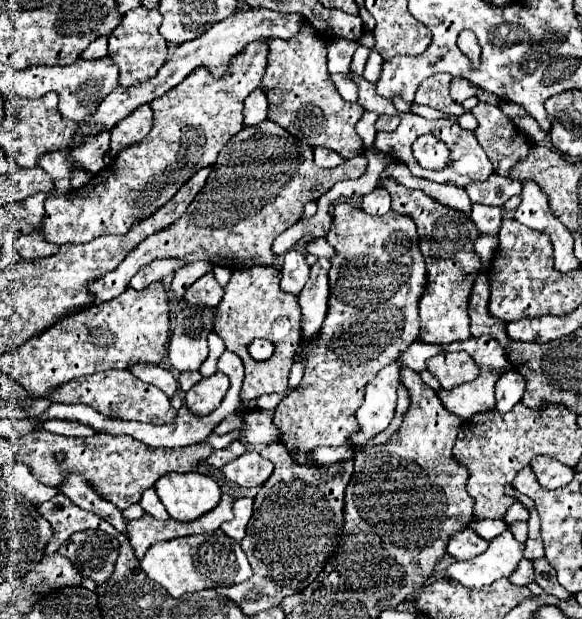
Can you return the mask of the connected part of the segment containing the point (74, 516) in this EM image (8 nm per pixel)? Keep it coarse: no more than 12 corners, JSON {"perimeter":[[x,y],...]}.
{"perimeter":[[57,493],[37,509],[53,527],[47,555],[83,529],[119,531]]}

